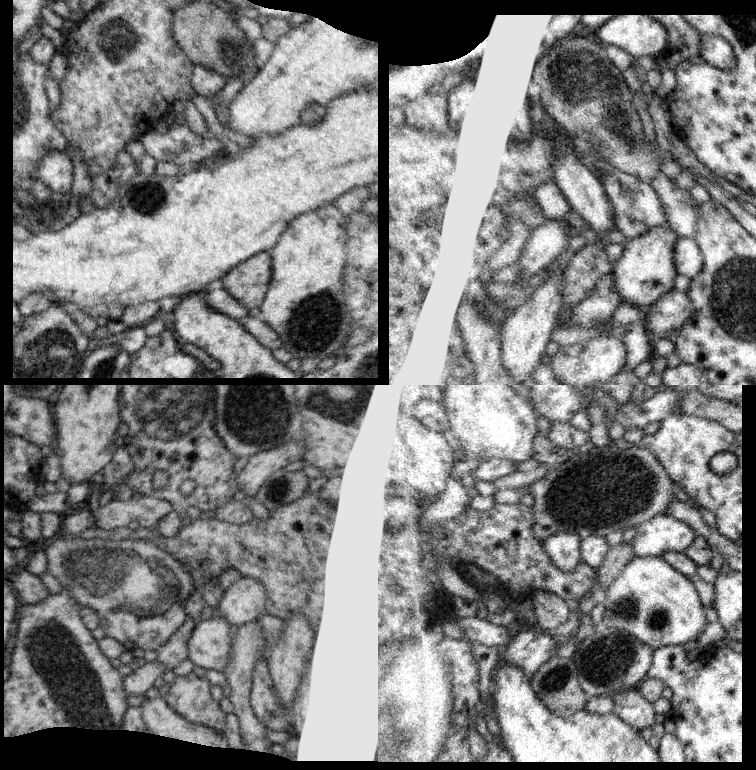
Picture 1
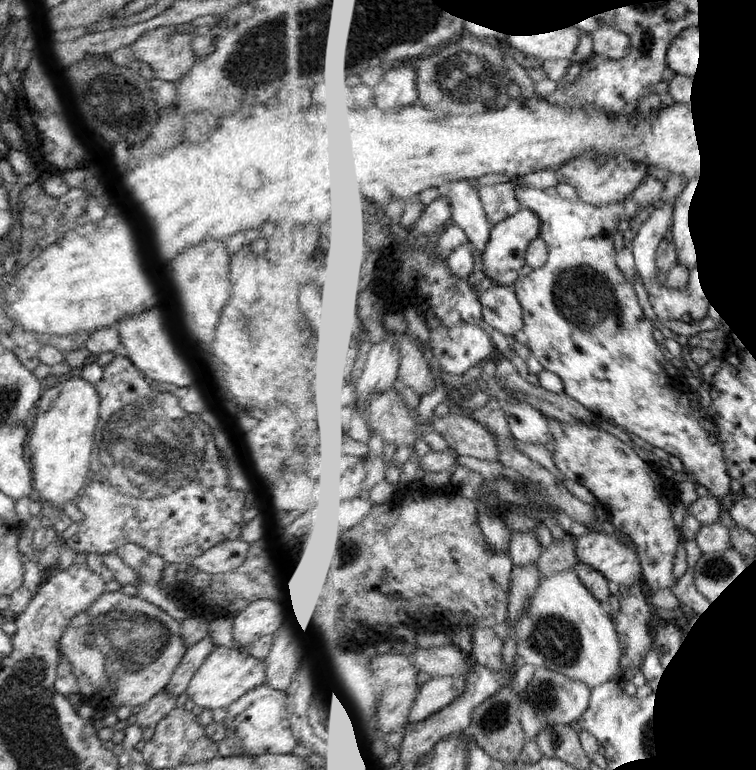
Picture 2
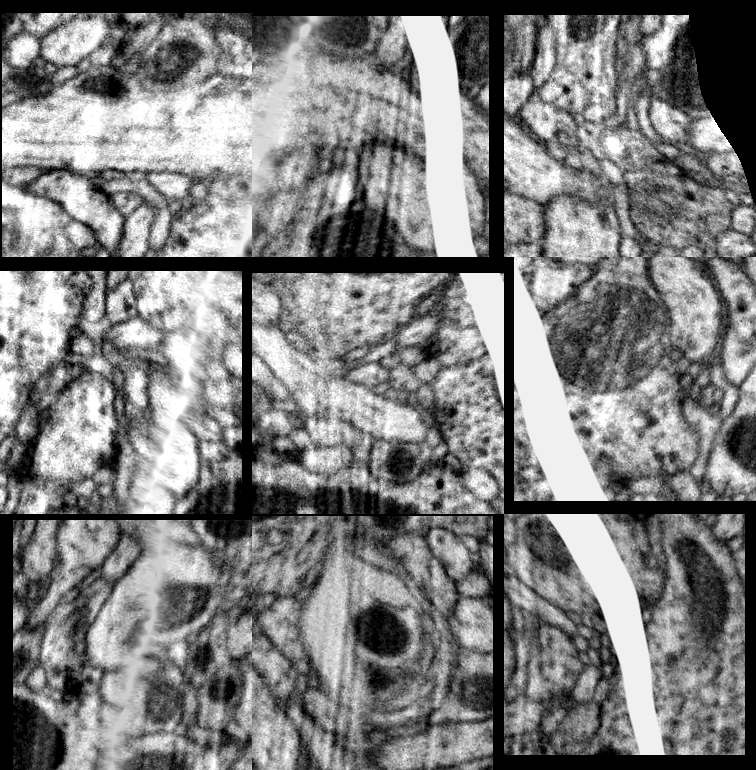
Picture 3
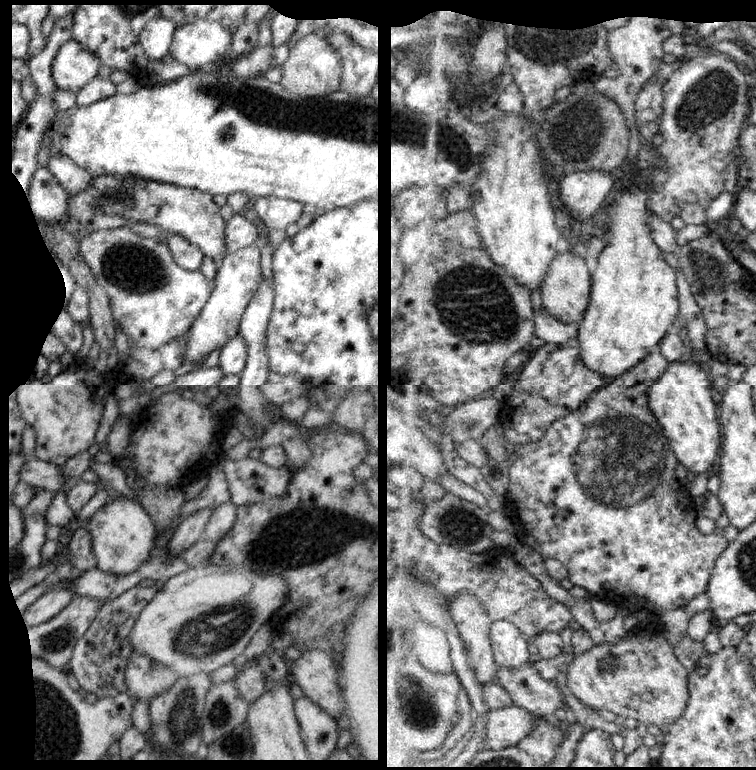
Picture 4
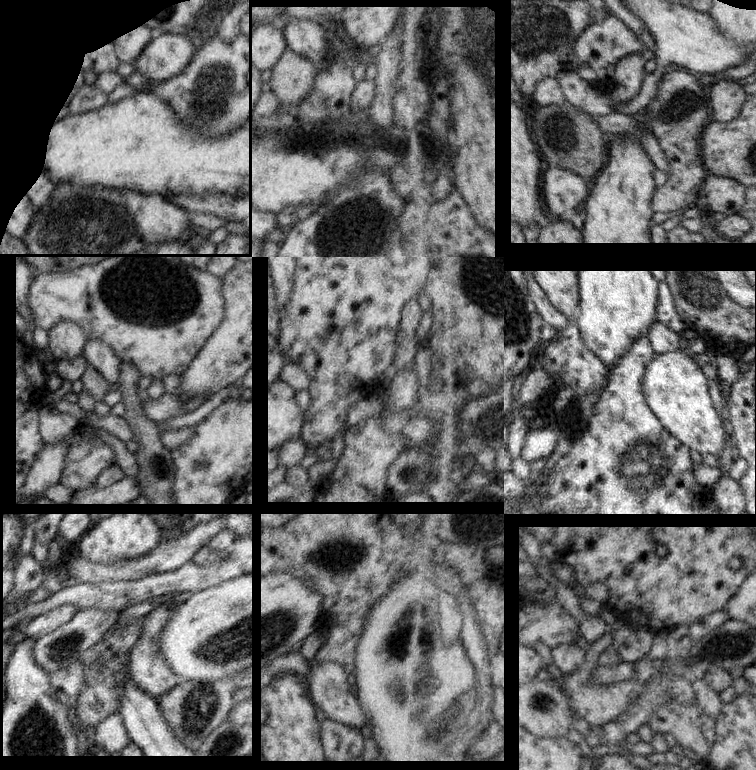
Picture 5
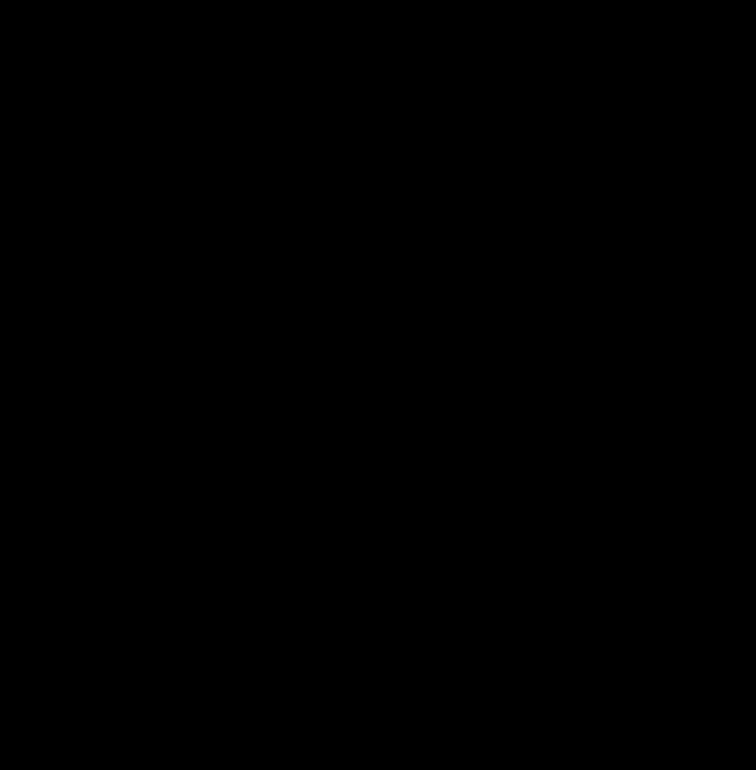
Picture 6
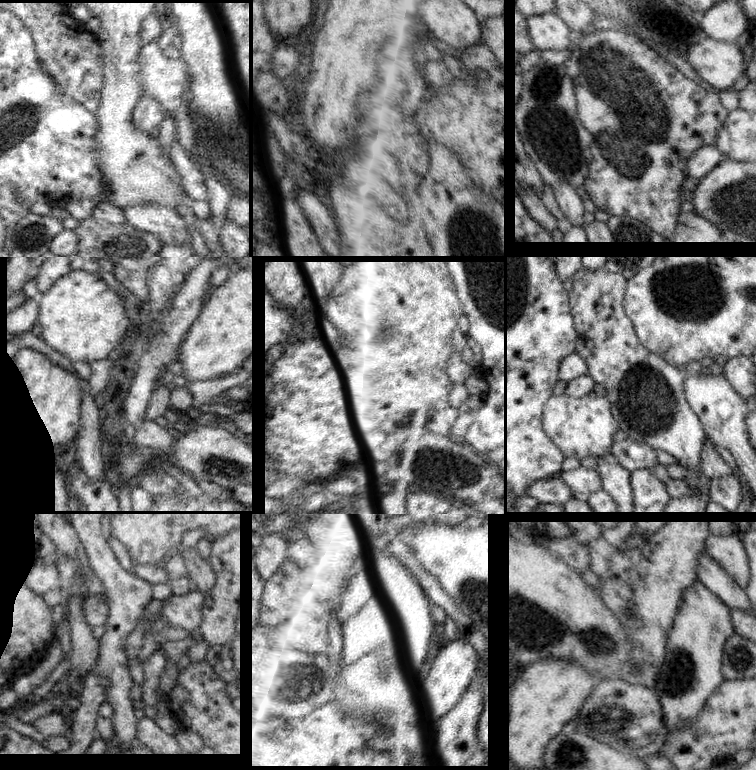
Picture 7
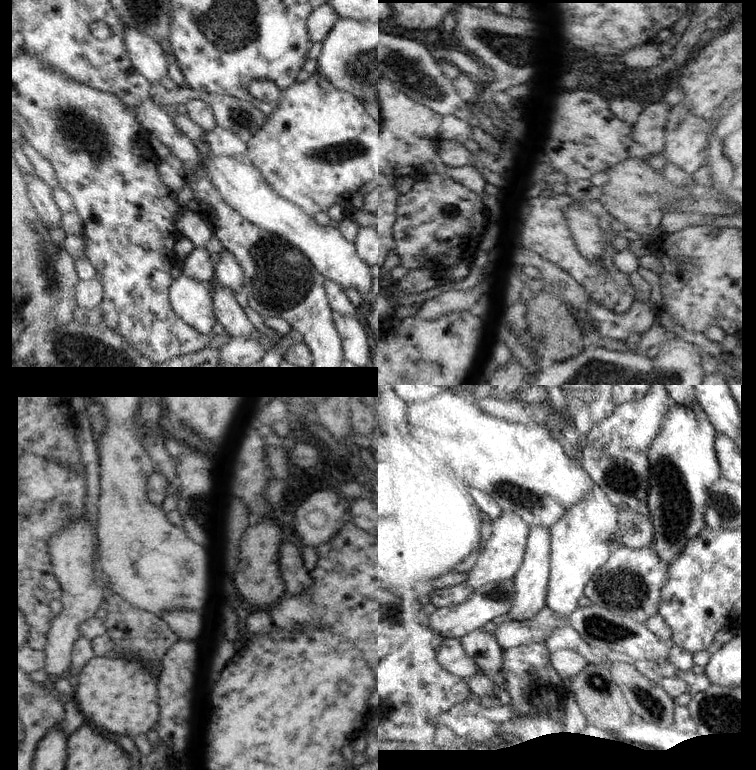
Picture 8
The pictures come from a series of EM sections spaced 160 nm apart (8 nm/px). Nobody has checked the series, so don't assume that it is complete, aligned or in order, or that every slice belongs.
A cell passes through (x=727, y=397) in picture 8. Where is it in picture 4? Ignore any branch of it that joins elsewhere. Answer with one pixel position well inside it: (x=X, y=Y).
(x=122, y=535)

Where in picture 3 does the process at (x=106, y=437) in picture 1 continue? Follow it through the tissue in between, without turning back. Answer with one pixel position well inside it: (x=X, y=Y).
(x=691, y=295)

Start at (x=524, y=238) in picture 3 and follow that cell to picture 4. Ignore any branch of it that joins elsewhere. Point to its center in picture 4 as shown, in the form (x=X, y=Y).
(x=567, y=293)

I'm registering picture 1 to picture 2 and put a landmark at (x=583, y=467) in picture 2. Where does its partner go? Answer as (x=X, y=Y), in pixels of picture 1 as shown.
(x=671, y=449)

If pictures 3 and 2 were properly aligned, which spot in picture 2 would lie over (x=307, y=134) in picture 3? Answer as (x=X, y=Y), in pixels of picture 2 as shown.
(x=289, y=194)

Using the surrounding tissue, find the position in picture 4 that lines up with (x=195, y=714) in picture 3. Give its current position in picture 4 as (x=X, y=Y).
(x=213, y=754)

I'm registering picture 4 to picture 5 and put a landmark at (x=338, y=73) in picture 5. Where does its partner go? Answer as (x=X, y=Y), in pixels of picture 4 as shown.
(x=363, y=58)

